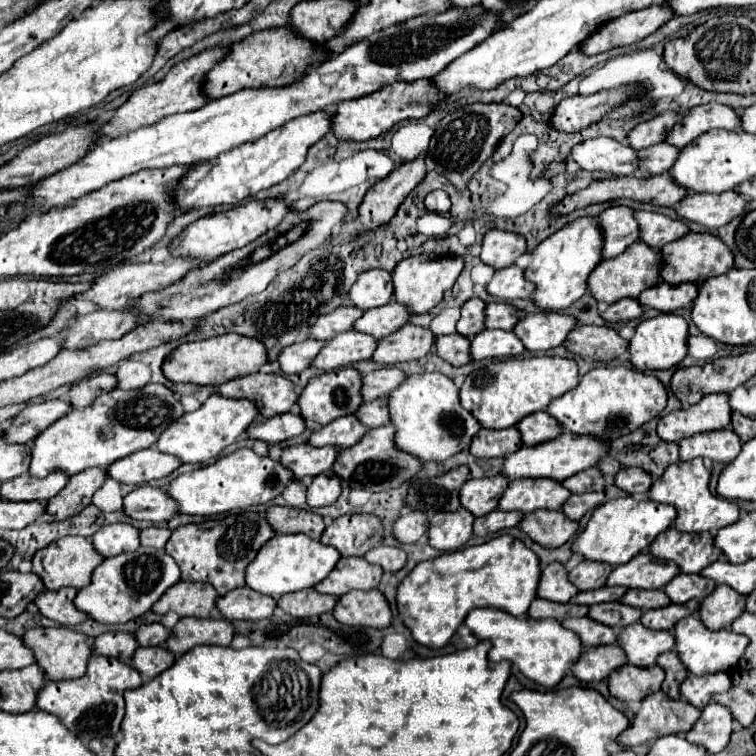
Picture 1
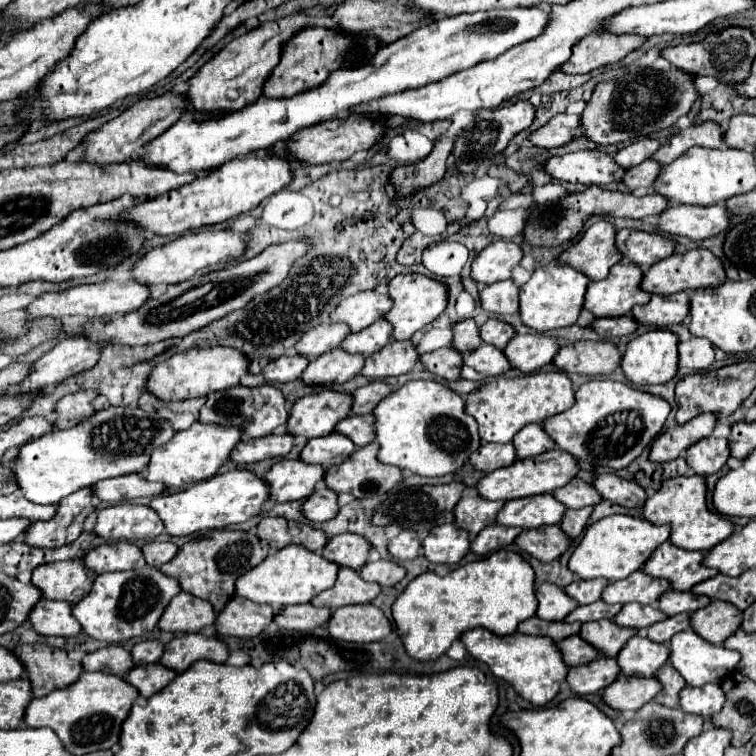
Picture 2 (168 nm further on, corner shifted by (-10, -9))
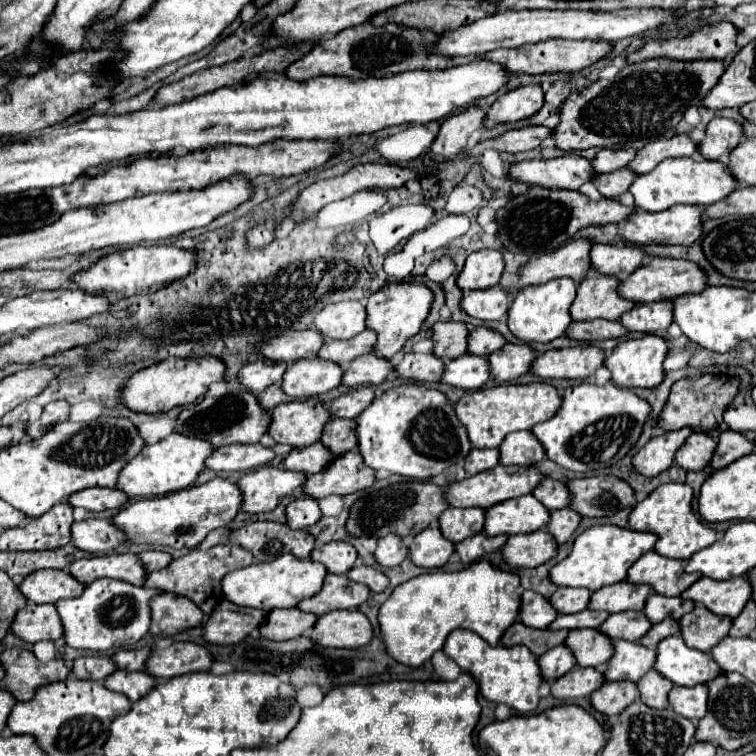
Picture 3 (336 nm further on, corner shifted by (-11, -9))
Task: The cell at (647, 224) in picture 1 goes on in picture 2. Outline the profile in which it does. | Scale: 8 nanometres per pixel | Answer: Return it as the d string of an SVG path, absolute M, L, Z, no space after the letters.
M633 229L617 231L615 247L621 253L623 261L629 261L643 271L655 265L657 261L669 257L675 251L675 243L657 235L657 233L643 233Z

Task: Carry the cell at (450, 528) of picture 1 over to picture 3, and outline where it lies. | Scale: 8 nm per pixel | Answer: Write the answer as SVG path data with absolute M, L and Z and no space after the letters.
M428 527L414 537L410 545L410 559L418 567L442 567L454 553L454 543L444 539L438 527Z

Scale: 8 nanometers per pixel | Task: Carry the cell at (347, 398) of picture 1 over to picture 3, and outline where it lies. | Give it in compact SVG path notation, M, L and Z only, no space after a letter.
M318 397L290 401L278 405L272 411L272 423L268 433L276 439L276 443L306 447L312 441L320 439L320 433L328 419L328 409Z

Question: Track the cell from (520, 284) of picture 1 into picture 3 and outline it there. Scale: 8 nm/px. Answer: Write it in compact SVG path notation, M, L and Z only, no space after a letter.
M496 285L492 289L472 291L472 293L464 295L462 309L470 317L476 317L476 319L482 319L482 321L494 321L494 319L500 319L508 313L510 295L500 285Z

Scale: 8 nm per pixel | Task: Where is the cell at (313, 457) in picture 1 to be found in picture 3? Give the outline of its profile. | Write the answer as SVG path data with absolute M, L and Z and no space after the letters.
M260 467L246 473L238 487L242 489L242 511L268 513L274 511L278 499L290 497L306 481L306 473L296 473L280 467Z

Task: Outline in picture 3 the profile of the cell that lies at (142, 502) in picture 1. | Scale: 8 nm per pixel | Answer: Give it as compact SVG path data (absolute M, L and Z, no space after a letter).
M90 517L90 519L74 523L72 525L72 543L78 549L88 551L88 553L110 553L116 547L126 545L124 535L120 533L120 529L116 529L116 525L112 525L112 519L106 519L106 517Z

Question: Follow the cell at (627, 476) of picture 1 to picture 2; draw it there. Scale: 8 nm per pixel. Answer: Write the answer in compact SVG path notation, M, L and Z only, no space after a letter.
M601 473L595 477L593 487L599 491L599 495L611 503L623 505L623 507L641 507L647 499L647 493L635 483L625 481L617 477L615 473Z

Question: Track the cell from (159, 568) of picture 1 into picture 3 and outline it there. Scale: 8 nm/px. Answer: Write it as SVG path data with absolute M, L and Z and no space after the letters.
M96 579L80 597L64 599L56 603L64 625L64 639L74 649L106 651L112 647L128 647L140 641L152 621L152 597L158 597L160 589L144 589L144 585L128 585L126 581Z

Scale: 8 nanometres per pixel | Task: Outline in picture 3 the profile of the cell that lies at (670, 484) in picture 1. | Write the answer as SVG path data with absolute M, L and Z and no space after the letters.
M666 483L656 487L644 501L640 501L630 513L630 529L652 531L658 535L656 551L672 559L690 559L696 551L710 547L716 541L716 531L702 523L692 511L694 489L686 483Z

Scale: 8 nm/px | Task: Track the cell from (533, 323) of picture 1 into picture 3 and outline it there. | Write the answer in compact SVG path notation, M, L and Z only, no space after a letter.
M506 343L502 349L488 355L490 373L498 381L514 381L520 375L528 373L534 359L536 351L528 343Z

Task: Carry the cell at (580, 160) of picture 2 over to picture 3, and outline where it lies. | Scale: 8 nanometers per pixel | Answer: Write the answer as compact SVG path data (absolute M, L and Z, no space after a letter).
M566 153L560 159L550 161L524 161L512 163L510 177L528 185L560 187L560 189L580 189L584 183L596 177L592 171L592 161L580 157L578 153Z

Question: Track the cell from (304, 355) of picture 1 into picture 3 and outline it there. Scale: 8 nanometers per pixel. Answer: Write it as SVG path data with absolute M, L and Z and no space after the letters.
M262 357L244 365L240 369L240 383L250 389L252 393L260 393L264 391L266 387L274 385L274 383L280 383L280 377L284 375L284 369L288 365L280 365L276 361L264 361Z

